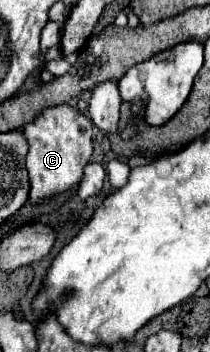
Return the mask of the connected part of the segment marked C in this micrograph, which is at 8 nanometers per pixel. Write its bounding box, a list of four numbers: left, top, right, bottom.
[24,104,92,204]

